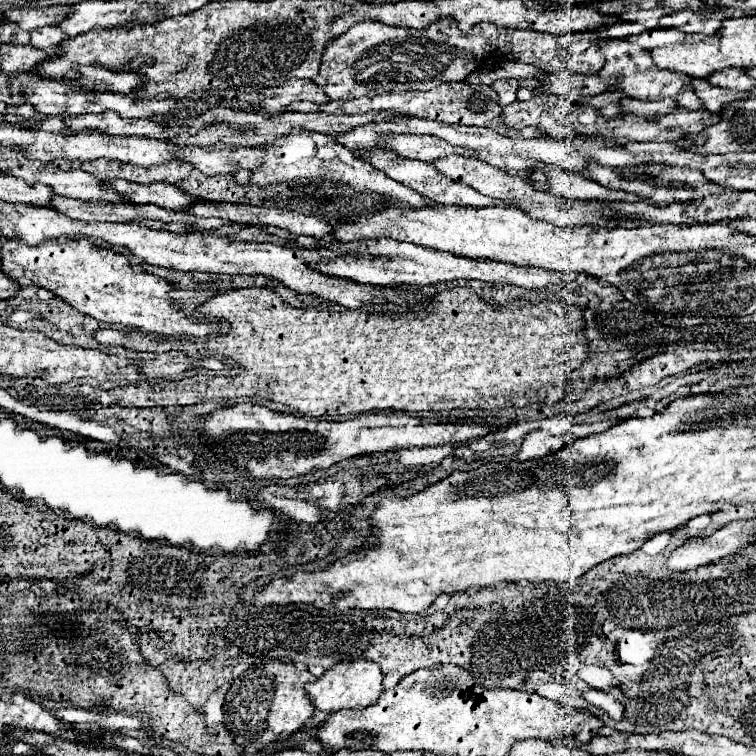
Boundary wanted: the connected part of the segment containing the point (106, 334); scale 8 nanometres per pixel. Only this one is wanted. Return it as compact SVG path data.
M97 330L93 334L101 344L111 344L111 346L123 346L125 348L125 332L113 332L113 330Z

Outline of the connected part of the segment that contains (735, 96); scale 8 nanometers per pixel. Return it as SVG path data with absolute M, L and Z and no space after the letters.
M693 80L691 86L693 86L695 94L703 100L703 106L715 114L719 114L723 110L723 106L727 106L735 100L747 100L747 96L749 96L749 92L733 92L727 88L715 88L707 80Z

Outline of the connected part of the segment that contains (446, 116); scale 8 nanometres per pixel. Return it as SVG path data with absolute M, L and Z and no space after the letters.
M455 82L455 84L441 84L439 88L433 88L429 92L401 92L391 94L385 92L381 96L373 98L357 98L352 100L340 100L339 110L345 114L363 114L363 112L399 112L401 116L417 116L417 118L429 118L445 124L457 124L457 126L483 126L491 128L497 134L503 134L507 138L541 138L543 132L537 128L507 128L501 120L501 106L497 101L497 95L489 85L471 86L467 82Z

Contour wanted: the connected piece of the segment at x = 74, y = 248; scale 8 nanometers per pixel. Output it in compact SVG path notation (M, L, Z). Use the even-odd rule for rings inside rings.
M3 240L1 268L13 280L27 278L35 286L51 290L81 314L89 314L99 322L135 326L163 336L187 334L203 338L221 330L219 322L205 322L185 316L169 298L169 292L175 290L169 280L147 272L137 274L133 272L127 256L99 248L89 240L45 240L39 246L27 246L19 240Z

